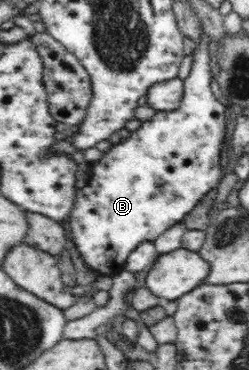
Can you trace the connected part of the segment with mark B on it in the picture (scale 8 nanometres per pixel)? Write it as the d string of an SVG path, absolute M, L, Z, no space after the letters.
M203 31L201 35L201 43L197 45L194 50L194 62L190 76L184 79L184 96L179 109L174 111L158 111L156 115L149 121L145 121L136 131L131 132L130 137L122 140L118 144L114 144L108 151L103 152L102 158L97 163L91 165L92 173L90 181L83 188L77 191L75 197L75 204L72 208L71 216L69 217L69 223L72 230L72 240L76 244L78 253L82 258L82 261L86 265L93 269L96 275L100 276L113 276L124 268L126 260L130 253L132 253L140 244L145 241L153 242L159 235L162 235L164 231L170 229L178 222L182 222L184 216L190 213L198 202L212 189L216 190L218 184L224 176L227 174L223 171L222 161L222 143L224 143L224 137L226 137L226 109L222 103L217 101L214 93L211 89L211 68L210 68L210 55L209 46L211 39Z

